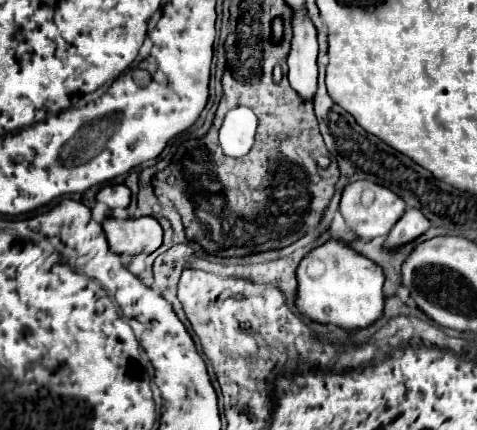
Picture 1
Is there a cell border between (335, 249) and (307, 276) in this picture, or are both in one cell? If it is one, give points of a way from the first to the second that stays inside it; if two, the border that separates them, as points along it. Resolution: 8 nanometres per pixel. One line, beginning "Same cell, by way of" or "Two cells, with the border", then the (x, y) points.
Same cell, by way of (323, 284), (305, 281)

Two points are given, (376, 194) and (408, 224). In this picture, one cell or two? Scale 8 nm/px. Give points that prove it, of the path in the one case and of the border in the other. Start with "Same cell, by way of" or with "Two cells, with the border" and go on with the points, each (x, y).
Two cells, with the border (385, 237), (390, 233), (390, 230), (392, 230), (392, 228), (396, 225), (396, 222), (398, 222), (398, 220), (402, 218), (404, 212), (407, 209)

